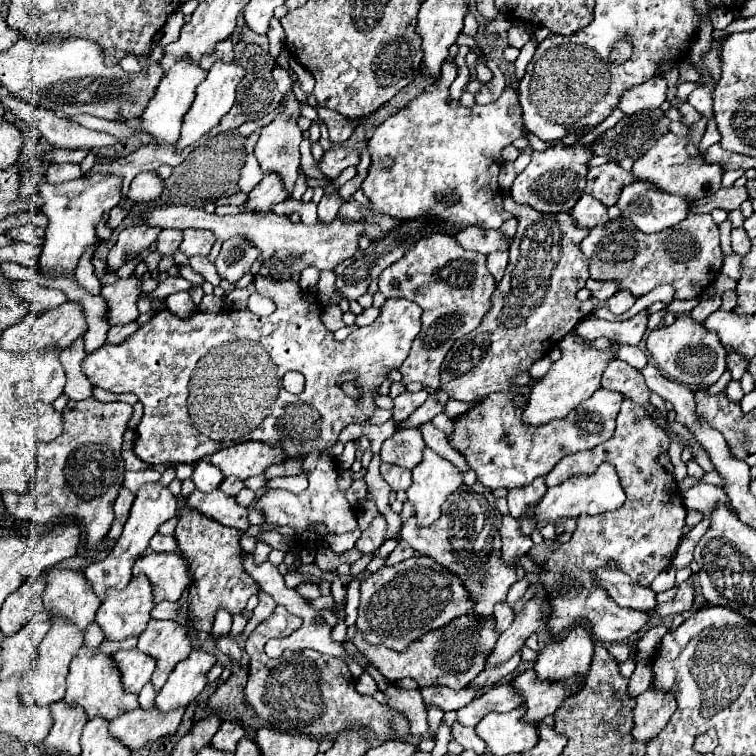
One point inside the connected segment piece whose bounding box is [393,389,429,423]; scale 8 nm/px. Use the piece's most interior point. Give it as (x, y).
(403, 405)

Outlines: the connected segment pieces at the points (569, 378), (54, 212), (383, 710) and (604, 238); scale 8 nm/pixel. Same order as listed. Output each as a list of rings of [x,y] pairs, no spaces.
[[[567,335],[559,343],[559,347],[563,351],[563,357],[551,365],[547,375],[543,375],[541,379],[537,379],[531,385],[529,405],[523,411],[523,423],[525,425],[537,427],[537,425],[547,425],[549,421],[567,417],[569,411],[573,411],[579,403],[587,401],[601,387],[603,369],[605,369],[607,361],[613,359],[613,353],[599,351],[599,349],[593,349],[593,347],[583,347],[583,345],[575,343],[573,335]]]
[[[95,173],[63,185],[49,185],[45,179],[41,179],[39,185],[41,185],[41,197],[45,201],[43,213],[47,215],[49,225],[45,229],[45,243],[37,271],[53,279],[71,277],[87,245],[95,243],[97,225],[105,221],[105,215],[109,215],[109,211],[121,199],[119,177]]]
[[[277,607],[275,613],[261,621],[257,629],[249,635],[245,643],[245,651],[249,655],[249,681],[245,687],[247,703],[255,709],[255,713],[269,721],[273,729],[287,731],[295,735],[331,735],[345,729],[367,729],[375,739],[403,739],[409,735],[407,719],[403,713],[393,711],[389,705],[377,703],[373,697],[363,697],[355,691],[355,677],[351,675],[347,663],[343,659],[317,653],[313,649],[301,651],[283,651],[281,657],[271,659],[263,653],[267,639],[271,637],[287,637],[301,625],[297,615],[285,611],[285,607]]]
[[[689,215],[683,223],[671,227],[671,231],[661,231],[655,235],[647,235],[637,231],[637,227],[629,219],[611,219],[603,227],[593,227],[589,235],[581,241],[581,251],[589,259],[589,275],[597,281],[615,281],[619,289],[631,291],[635,297],[647,295],[651,289],[659,285],[671,285],[675,289],[675,299],[695,299],[699,291],[703,293],[721,273],[723,251],[719,245],[719,227],[711,219],[711,215]]]

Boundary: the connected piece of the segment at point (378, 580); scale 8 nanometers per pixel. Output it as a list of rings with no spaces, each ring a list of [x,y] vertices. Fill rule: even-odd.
[[[409,557],[401,563],[397,563],[395,567],[383,567],[375,573],[369,575],[369,579],[365,579],[361,583],[361,603],[357,607],[359,615],[357,615],[357,631],[363,633],[363,639],[371,645],[385,645],[391,651],[403,653],[407,651],[407,647],[421,639],[423,635],[427,635],[429,631],[435,631],[439,627],[449,625],[453,619],[467,615],[471,609],[471,601],[467,599],[467,591],[463,587],[463,583],[459,583],[459,579],[455,579],[455,575],[451,575],[451,571],[447,571],[445,567],[439,567],[439,563],[435,563],[429,557]]]

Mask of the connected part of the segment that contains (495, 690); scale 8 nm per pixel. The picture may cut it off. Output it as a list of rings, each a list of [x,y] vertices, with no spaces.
[[[509,683],[503,685],[495,685],[491,689],[485,689],[483,695],[475,697],[469,705],[457,709],[457,721],[469,727],[475,727],[475,723],[479,723],[479,719],[483,719],[487,713],[505,713],[511,709],[517,709],[521,705],[521,699],[515,695],[515,691],[511,691]]]

